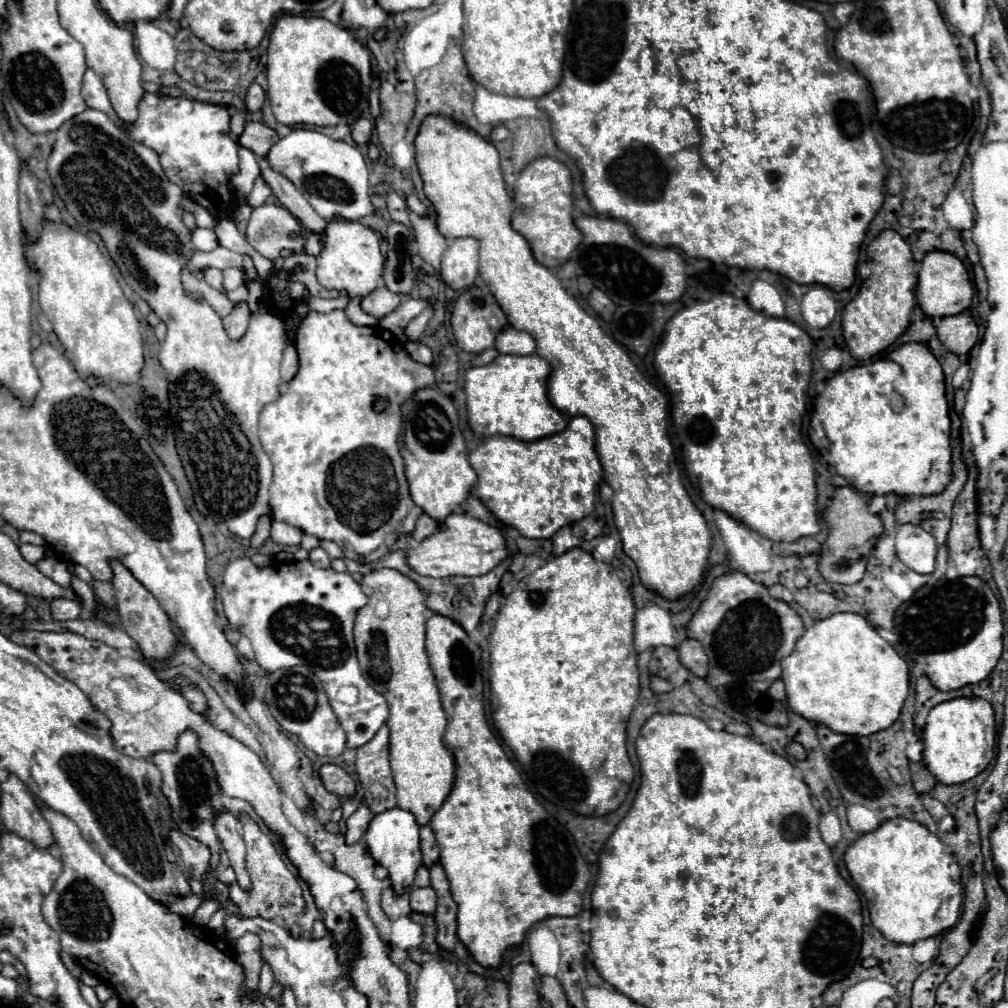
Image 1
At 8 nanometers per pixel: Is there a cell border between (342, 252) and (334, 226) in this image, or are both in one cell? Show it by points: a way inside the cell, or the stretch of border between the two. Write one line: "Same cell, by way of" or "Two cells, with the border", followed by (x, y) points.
Same cell, by way of (338, 239)

